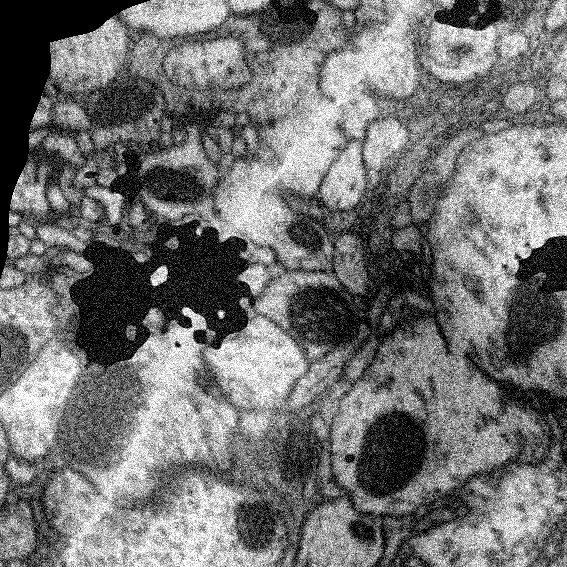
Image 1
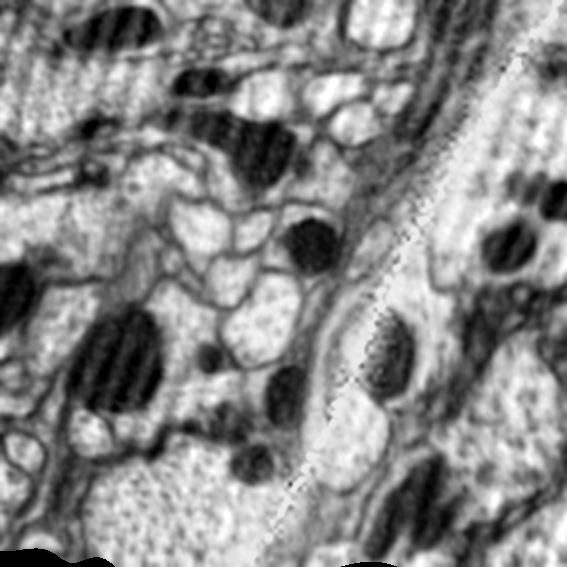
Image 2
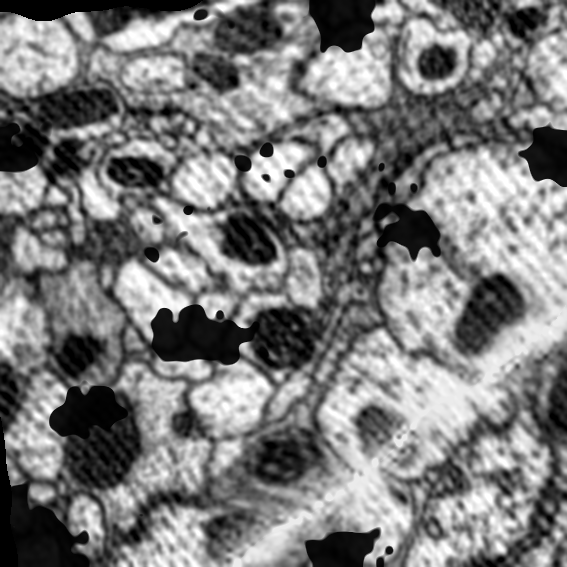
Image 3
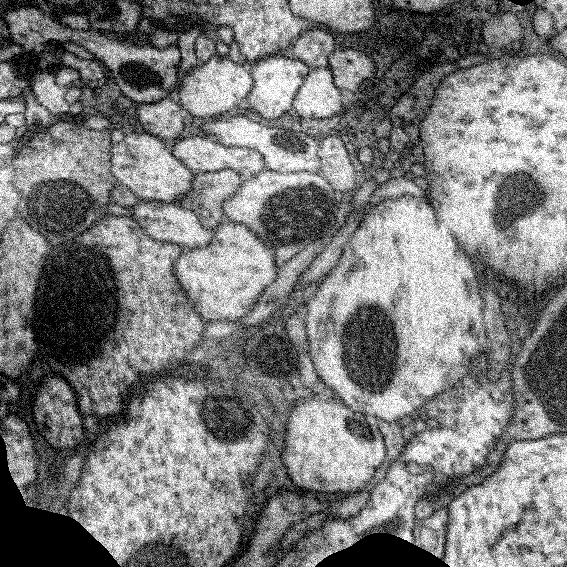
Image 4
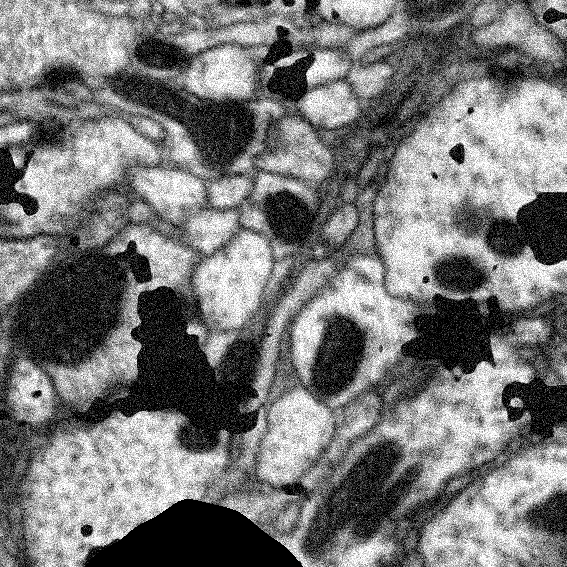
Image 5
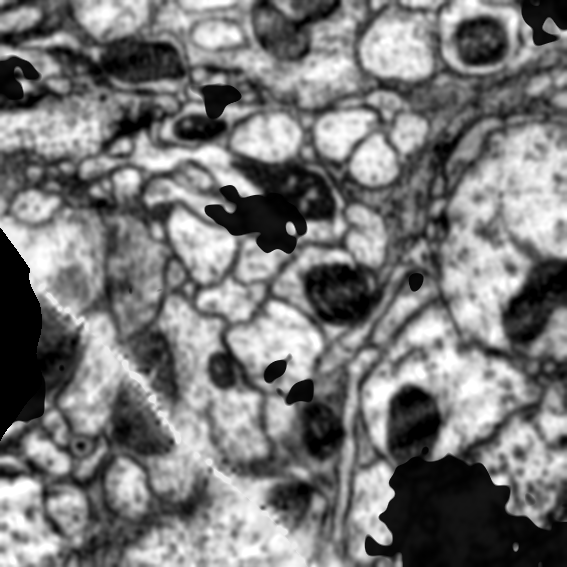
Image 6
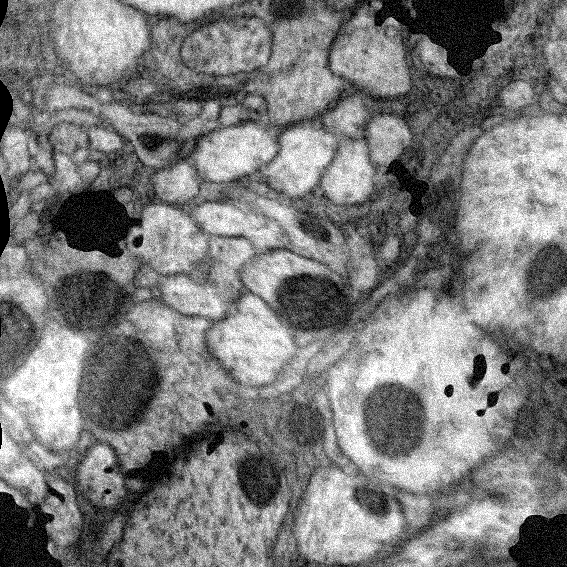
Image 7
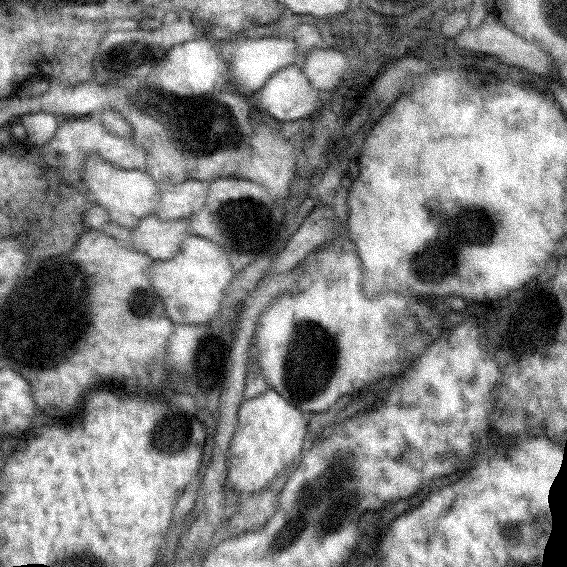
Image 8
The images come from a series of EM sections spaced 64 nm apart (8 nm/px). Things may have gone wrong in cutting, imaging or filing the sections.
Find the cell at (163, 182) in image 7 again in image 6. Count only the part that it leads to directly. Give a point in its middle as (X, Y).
(202, 179)

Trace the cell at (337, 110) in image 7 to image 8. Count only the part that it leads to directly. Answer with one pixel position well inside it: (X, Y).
(307, 36)

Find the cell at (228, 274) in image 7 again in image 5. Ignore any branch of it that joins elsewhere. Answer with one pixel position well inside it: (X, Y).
(231, 191)

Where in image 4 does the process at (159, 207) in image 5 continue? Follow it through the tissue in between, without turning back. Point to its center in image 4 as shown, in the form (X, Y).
(143, 164)

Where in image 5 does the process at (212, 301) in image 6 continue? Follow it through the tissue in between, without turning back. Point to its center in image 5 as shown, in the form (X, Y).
(214, 228)

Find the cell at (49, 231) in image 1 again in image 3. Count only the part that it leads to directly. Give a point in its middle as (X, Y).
(57, 238)

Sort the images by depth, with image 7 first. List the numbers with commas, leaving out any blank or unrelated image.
7, 4, 1, 3, 6, 8, 2, 5

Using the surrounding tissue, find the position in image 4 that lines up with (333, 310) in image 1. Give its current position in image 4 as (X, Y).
(314, 204)

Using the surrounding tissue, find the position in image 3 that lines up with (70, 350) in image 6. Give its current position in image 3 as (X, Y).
(8, 395)

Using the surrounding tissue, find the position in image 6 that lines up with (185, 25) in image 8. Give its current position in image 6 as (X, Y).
(264, 96)

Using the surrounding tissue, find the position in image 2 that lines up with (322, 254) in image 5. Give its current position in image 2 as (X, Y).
(358, 274)

